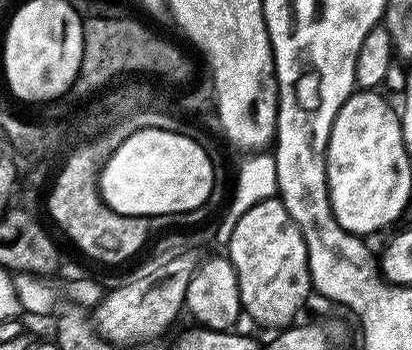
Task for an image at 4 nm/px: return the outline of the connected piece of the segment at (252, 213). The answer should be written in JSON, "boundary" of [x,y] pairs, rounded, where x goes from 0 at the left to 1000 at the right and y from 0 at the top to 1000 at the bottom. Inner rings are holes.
{"boundary":[[[675,569],[626,577],[570,640],[568,666],[549,709],[549,731],[561,746],[568,774],[578,786],[578,843],[583,880],[595,909],[643,929],[658,946],[677,946],[706,931],[721,914],[728,880],[738,871],[748,837],[760,834],[757,789],[748,760],[748,720],[743,694],[733,683],[733,660],[723,637],[704,620],[704,603]]]}

